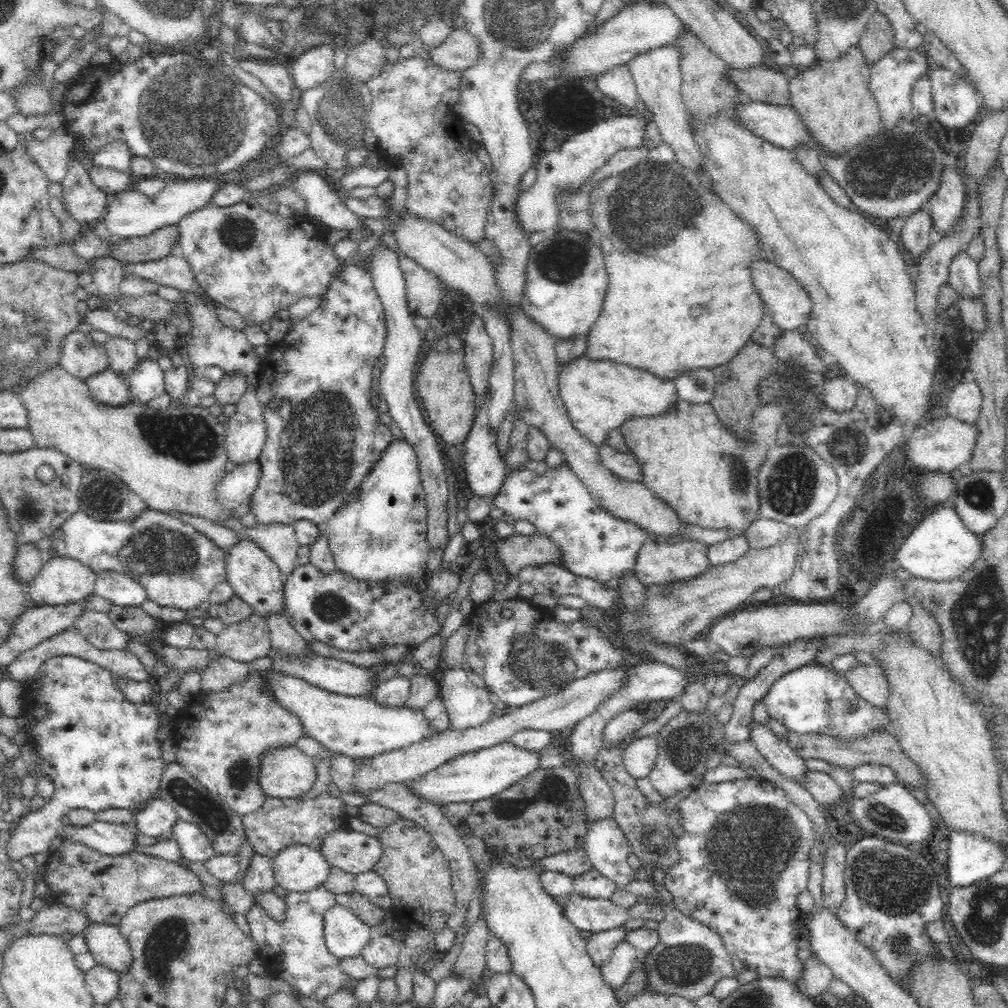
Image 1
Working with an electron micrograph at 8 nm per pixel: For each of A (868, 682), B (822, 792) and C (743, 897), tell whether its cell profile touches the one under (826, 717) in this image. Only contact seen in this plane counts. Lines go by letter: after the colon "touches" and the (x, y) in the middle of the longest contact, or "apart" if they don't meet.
A: touches (861, 697)
B: apart
C: apart

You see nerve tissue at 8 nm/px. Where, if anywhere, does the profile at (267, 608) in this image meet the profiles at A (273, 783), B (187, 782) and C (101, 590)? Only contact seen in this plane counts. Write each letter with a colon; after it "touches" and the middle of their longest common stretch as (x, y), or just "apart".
A: apart
B: apart
C: apart

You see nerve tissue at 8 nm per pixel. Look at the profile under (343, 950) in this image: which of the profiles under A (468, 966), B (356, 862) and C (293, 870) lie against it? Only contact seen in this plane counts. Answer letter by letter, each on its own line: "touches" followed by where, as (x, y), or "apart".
A: apart
B: apart
C: apart

